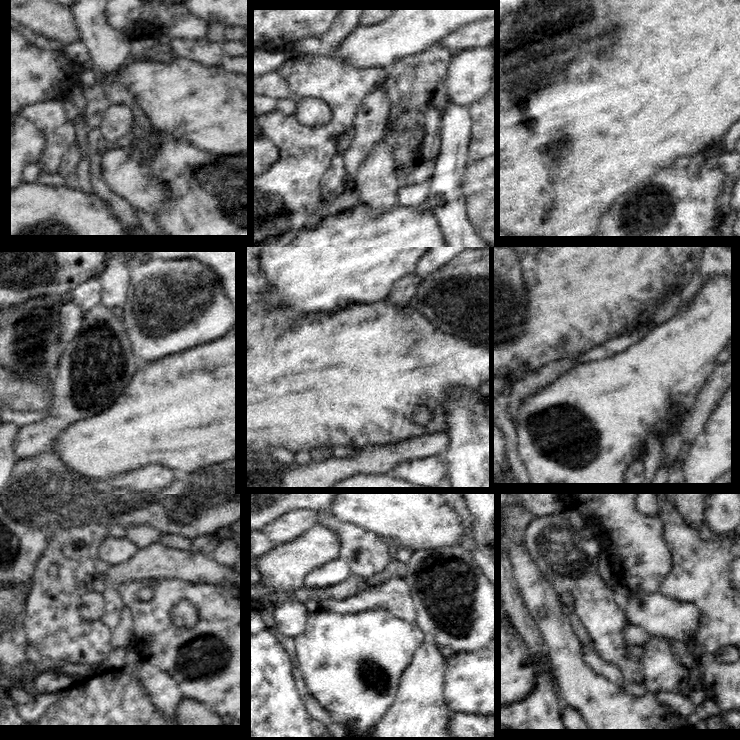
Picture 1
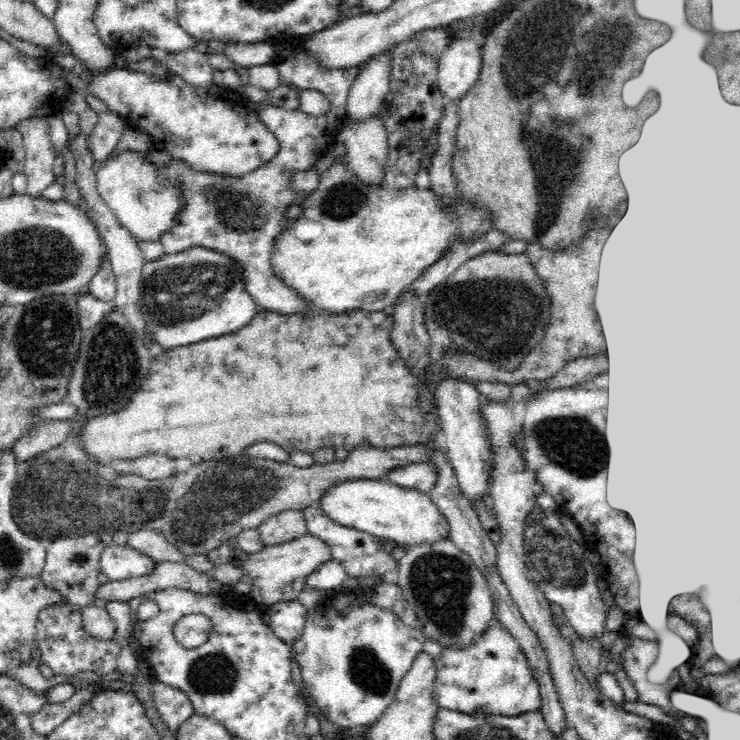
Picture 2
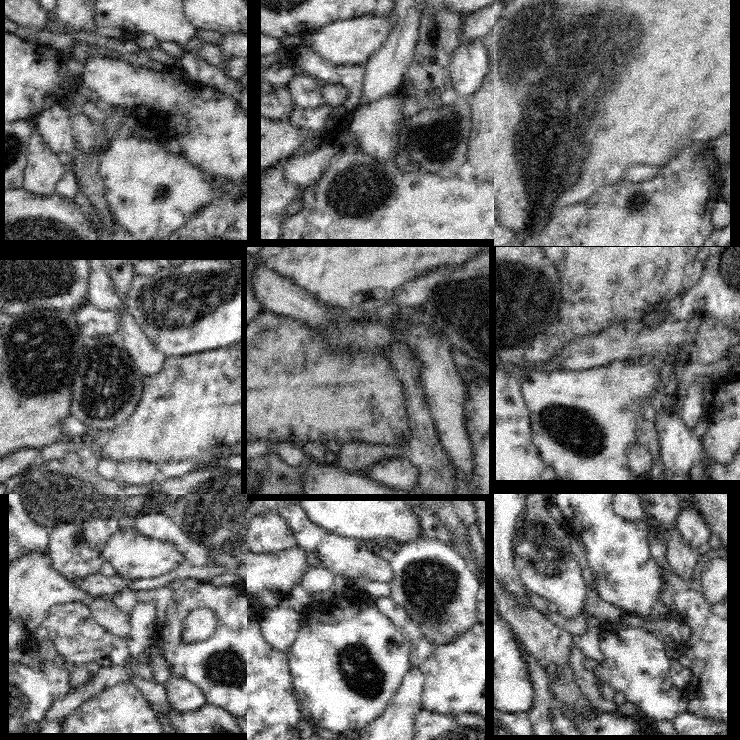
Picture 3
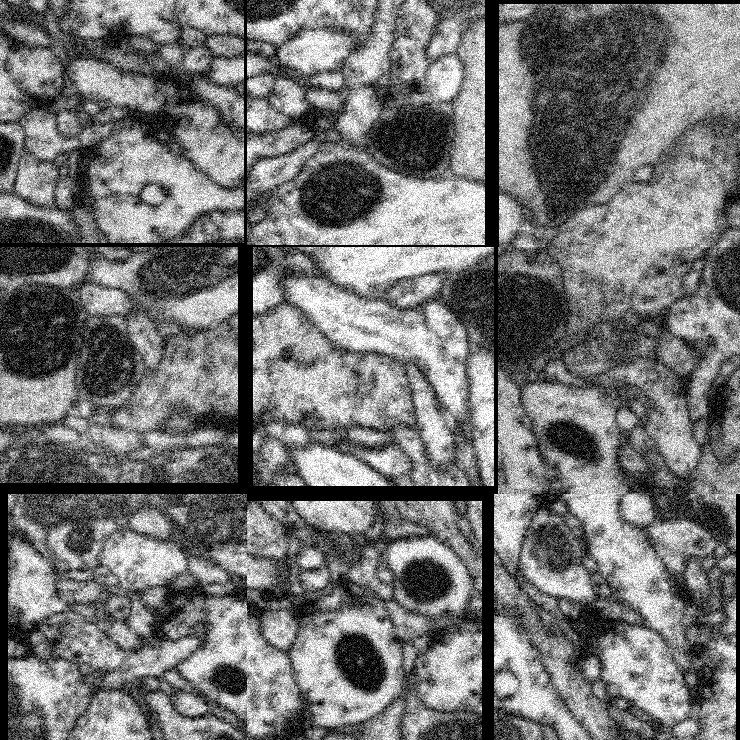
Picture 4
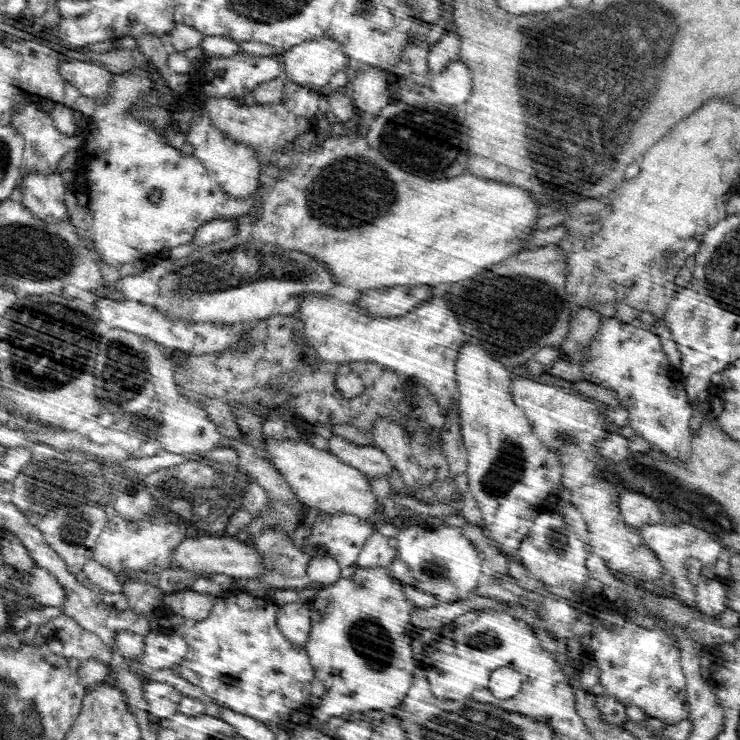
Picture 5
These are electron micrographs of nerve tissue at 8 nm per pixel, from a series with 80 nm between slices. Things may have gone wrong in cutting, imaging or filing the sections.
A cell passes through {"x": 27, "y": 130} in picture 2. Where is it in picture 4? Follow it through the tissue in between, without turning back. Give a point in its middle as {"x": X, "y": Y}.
{"x": 36, "y": 179}

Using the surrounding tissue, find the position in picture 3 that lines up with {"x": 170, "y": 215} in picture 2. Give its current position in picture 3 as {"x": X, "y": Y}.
{"x": 175, "y": 208}

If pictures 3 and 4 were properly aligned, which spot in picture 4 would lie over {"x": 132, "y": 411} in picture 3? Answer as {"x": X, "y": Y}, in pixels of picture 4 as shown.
{"x": 128, "y": 388}

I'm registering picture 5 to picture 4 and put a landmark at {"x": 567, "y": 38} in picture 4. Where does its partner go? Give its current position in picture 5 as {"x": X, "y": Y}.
{"x": 562, "y": 35}

